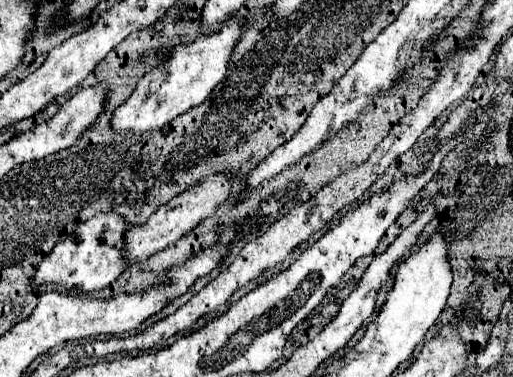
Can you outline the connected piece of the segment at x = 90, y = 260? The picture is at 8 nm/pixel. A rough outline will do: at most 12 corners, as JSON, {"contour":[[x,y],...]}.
{"contour":[[95,214],[37,268],[33,290],[109,286],[125,270],[117,214]]}

